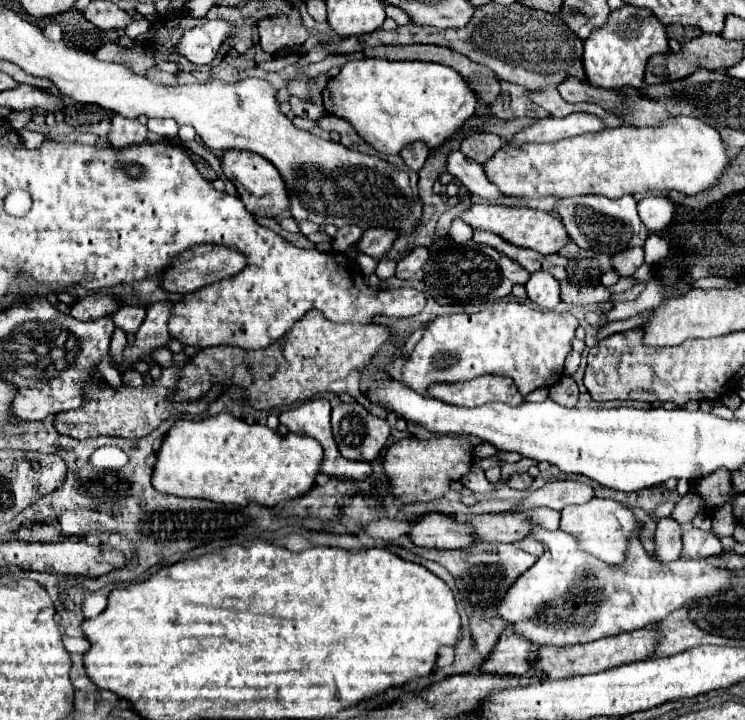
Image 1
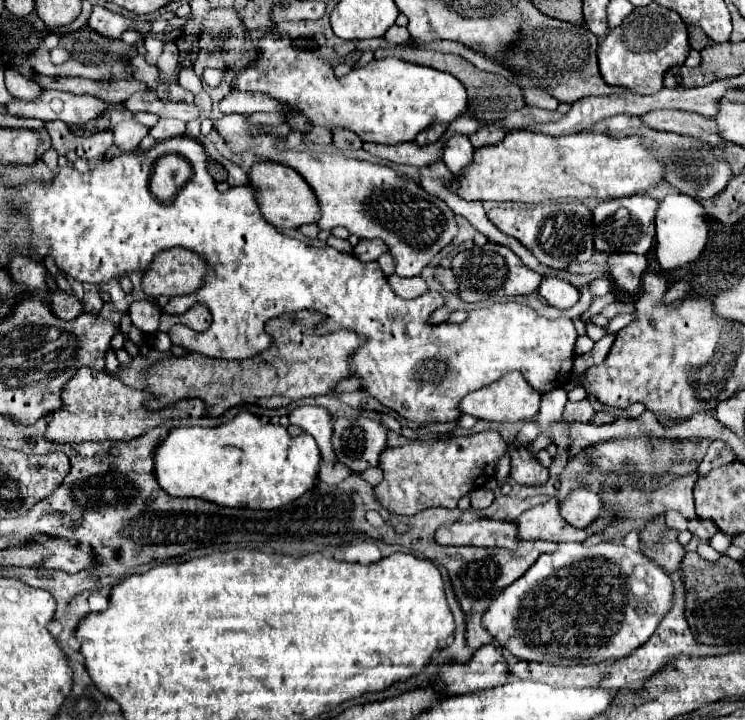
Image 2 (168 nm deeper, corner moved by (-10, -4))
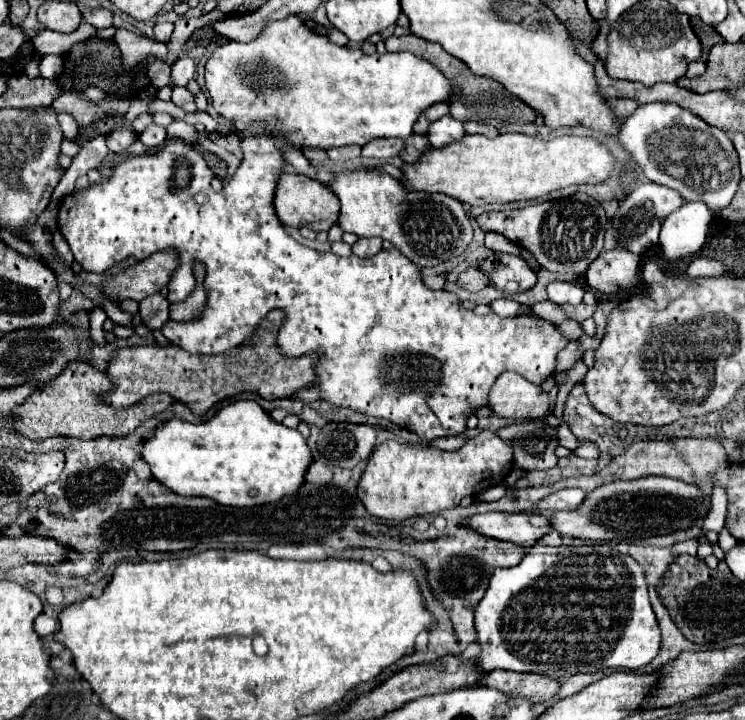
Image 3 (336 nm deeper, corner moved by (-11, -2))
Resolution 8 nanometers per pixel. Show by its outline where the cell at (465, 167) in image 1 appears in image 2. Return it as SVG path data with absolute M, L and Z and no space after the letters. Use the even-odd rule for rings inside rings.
M455 135L447 141L445 145L445 153L443 153L443 163L447 165L447 169L459 177L463 175L463 171L471 165L473 161L473 145L469 143L469 139L465 139L463 135Z

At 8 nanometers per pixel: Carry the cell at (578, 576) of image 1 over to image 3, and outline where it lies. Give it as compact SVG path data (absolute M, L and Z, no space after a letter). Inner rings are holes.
M586 545L586 547L566 547L560 553L550 553L550 555L526 555L516 567L506 567L506 569L496 569L490 577L488 583L488 593L482 597L482 601L476 605L474 611L474 627L476 627L476 641L480 643L480 653L474 659L480 659L480 667L484 671L492 669L506 669L506 671L524 671L524 673L538 673L538 675L548 675L552 679L568 679L576 673L596 673L602 669L628 669L636 671L644 665L648 665L660 651L660 627L656 621L656 615L652 611L650 599L648 599L648 589L646 589L646 579L644 579L644 569L630 557L622 555L616 549L604 547L604 545Z

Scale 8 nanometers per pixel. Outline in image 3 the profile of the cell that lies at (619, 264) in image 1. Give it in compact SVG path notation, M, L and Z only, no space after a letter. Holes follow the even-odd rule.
M604 251L594 259L586 271L586 283L590 289L604 295L614 295L618 291L642 289L638 283L638 263L640 257L630 251Z

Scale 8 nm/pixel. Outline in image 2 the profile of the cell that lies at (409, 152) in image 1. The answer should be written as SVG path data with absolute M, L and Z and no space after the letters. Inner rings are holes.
M433 125L431 129L421 131L421 133L415 137L415 143L417 143L417 145L429 145L429 143L435 143L435 141L441 139L441 135L445 133L445 129L447 129L447 127L443 127L443 125Z

